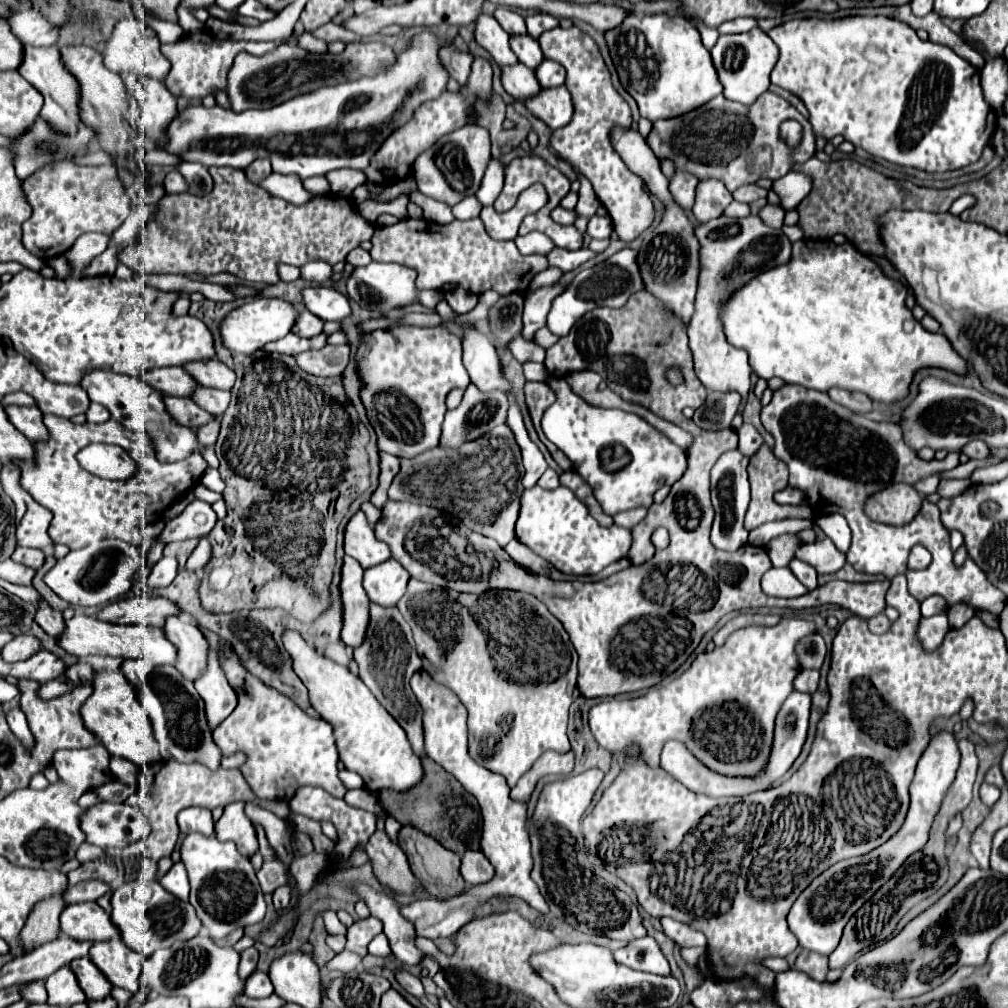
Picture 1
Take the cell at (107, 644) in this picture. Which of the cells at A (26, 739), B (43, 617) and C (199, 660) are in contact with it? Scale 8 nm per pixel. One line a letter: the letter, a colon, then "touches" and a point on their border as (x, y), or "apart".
A: apart
B: touches (64, 631)
C: touches (172, 644)

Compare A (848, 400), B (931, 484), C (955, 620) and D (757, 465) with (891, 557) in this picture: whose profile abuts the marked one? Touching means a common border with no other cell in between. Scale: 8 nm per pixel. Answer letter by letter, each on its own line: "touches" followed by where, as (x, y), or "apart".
A: touches (844, 406)
B: touches (926, 477)
C: touches (964, 604)
D: touches (784, 462)

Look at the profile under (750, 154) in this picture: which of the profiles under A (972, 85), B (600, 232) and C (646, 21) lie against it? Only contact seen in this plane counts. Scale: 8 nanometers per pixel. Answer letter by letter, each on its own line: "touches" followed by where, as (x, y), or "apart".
A: touches (811, 127)
B: apart
C: touches (689, 110)

